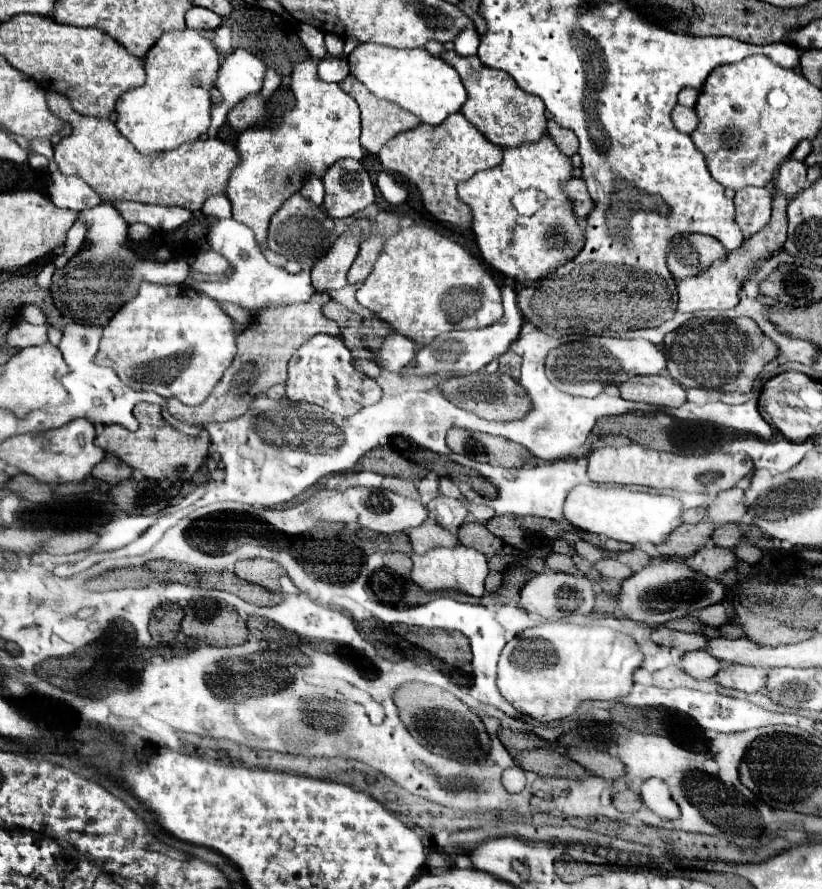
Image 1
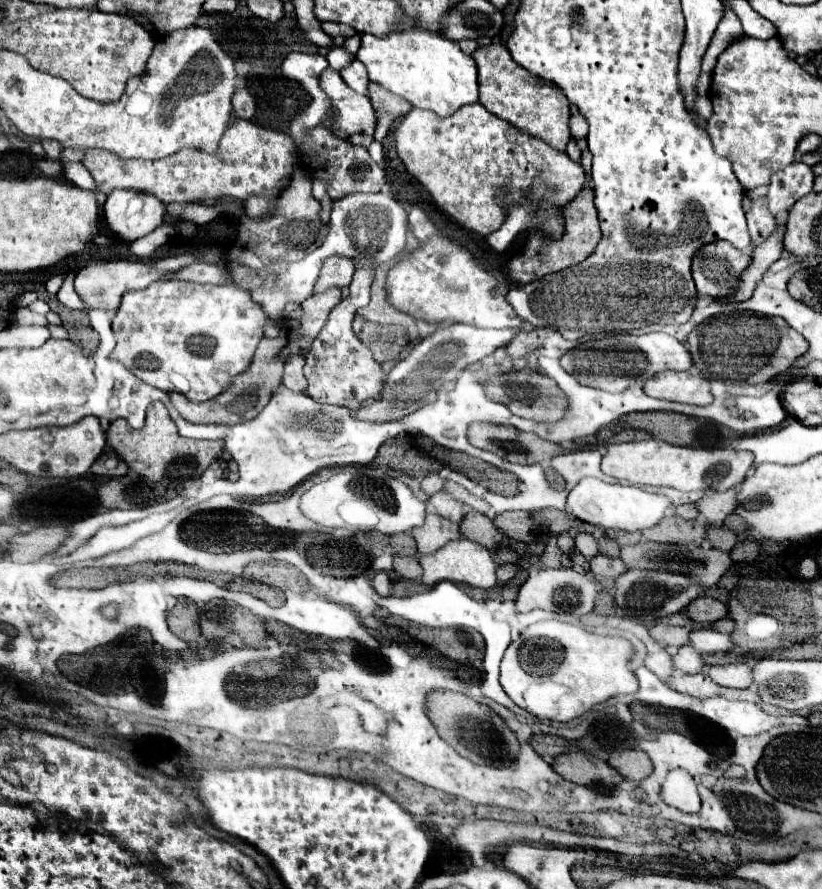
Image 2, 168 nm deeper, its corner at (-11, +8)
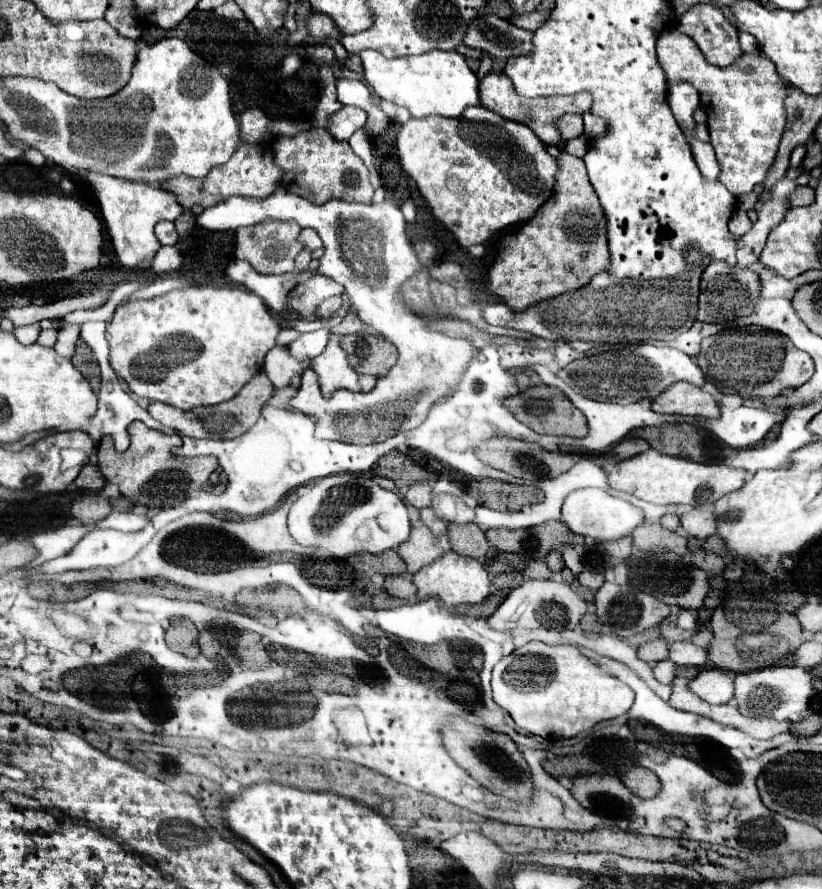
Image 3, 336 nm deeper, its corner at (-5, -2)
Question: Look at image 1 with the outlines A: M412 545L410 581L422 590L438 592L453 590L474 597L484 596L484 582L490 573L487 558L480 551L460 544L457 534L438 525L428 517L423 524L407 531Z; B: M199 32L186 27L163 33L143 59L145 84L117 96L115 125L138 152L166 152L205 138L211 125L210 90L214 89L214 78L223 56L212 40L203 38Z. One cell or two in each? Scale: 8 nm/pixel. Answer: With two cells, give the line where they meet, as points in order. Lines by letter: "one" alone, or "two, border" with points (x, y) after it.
A: two, border (459, 544), (431, 547), (422, 553), (412, 553)
B: one

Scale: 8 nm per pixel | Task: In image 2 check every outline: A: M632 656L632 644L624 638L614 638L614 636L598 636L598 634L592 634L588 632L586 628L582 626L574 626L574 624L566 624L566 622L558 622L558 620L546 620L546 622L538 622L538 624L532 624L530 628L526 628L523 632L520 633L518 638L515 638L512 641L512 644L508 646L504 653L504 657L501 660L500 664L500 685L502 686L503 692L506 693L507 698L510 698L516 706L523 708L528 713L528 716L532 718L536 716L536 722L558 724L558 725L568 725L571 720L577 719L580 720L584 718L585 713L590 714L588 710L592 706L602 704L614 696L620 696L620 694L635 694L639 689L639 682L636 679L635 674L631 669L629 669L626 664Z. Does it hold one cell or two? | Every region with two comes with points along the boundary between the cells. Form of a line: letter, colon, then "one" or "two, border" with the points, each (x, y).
A: one

